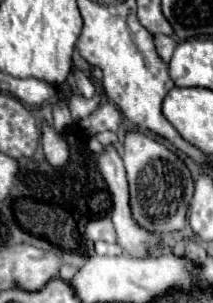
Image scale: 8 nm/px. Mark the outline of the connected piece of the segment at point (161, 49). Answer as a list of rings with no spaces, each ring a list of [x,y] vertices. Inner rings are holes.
[[[157,34],[157,36],[155,36],[155,48],[157,48],[157,52],[159,52],[159,58],[161,58],[165,64],[171,60],[175,46],[177,46],[177,42],[175,42],[171,36],[163,36],[163,34]]]

